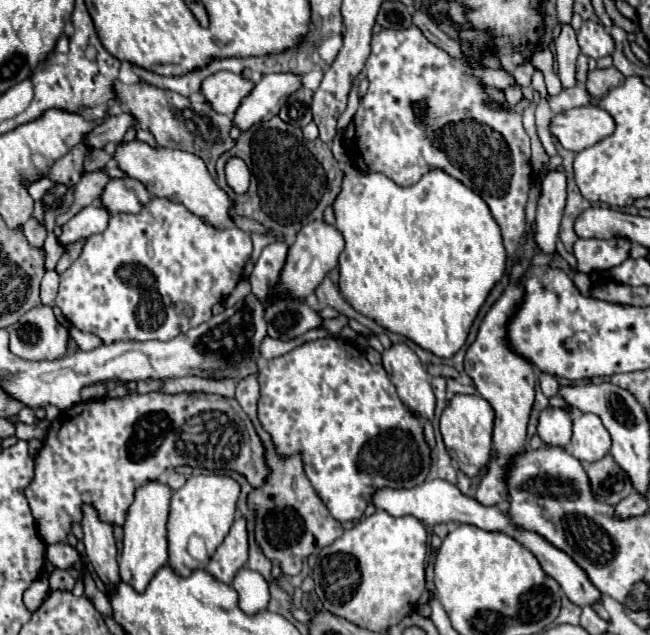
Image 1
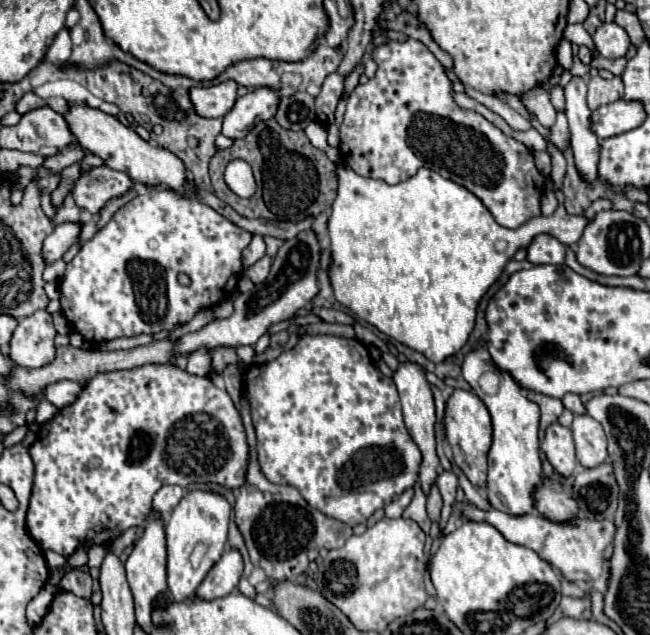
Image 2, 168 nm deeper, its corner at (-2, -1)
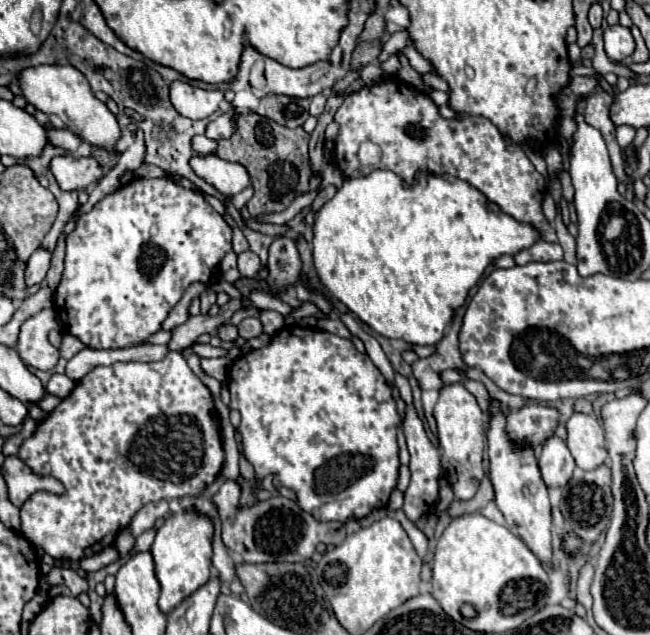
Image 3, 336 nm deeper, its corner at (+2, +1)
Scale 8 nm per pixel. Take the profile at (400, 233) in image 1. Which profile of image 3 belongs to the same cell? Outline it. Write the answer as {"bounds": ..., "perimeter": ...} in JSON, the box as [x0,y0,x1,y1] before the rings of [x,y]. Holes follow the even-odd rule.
{"bounds":[312,170,540,346],"perimeter":[[[374,170],[370,176],[364,178],[350,178],[344,180],[342,188],[334,194],[332,200],[328,200],[314,218],[314,240],[312,240],[312,256],[314,256],[314,268],[318,272],[320,282],[324,284],[324,288],[330,292],[332,298],[340,300],[344,306],[350,308],[352,314],[356,314],[364,324],[368,324],[374,332],[386,336],[386,338],[398,338],[404,340],[408,344],[414,346],[432,346],[438,344],[440,338],[444,336],[444,328],[452,322],[454,310],[458,306],[464,304],[468,292],[480,282],[484,270],[488,264],[492,264],[494,258],[502,256],[502,254],[510,254],[516,256],[520,250],[530,248],[534,242],[540,240],[540,234],[524,222],[514,220],[512,216],[508,216],[506,212],[502,212],[498,206],[494,208],[490,204],[490,200],[476,190],[474,186],[470,186],[468,182],[454,178],[454,176],[434,176],[434,174],[418,174],[418,182],[412,188],[404,188],[402,186],[402,178],[390,170]]]}

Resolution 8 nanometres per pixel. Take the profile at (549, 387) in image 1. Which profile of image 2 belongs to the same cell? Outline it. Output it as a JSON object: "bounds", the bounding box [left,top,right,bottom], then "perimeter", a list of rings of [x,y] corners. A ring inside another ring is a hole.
{"bounds":[562,394,586,414],"perimeter":[[[566,394],[566,396],[562,398],[562,404],[564,404],[564,408],[572,410],[574,414],[584,414],[584,412],[586,412],[586,410],[584,410],[584,404],[582,404],[582,400],[580,400],[578,394]]]}

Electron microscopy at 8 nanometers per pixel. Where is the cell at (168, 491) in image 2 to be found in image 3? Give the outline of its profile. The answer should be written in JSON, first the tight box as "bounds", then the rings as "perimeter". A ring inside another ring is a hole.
{"bounds":[128,500,168,536],"perimeter":[[[166,500],[146,504],[144,508],[140,508],[140,510],[136,512],[134,520],[130,520],[130,524],[128,524],[130,534],[132,534],[132,536],[140,536],[142,532],[150,530],[158,518],[166,516],[166,512],[168,512],[168,502],[166,502]]]}

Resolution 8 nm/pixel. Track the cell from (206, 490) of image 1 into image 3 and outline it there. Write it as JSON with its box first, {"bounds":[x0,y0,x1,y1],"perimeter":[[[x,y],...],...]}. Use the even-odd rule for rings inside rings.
{"bounds":[150,510,212,614],"perimeter":[[[196,510],[176,512],[166,518],[166,524],[158,530],[156,540],[150,548],[154,558],[154,572],[162,586],[158,608],[168,614],[172,612],[184,598],[202,588],[210,578],[210,556],[212,556],[212,520],[198,514]]]}

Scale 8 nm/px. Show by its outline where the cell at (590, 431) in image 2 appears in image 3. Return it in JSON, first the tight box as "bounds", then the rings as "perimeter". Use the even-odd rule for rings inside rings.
{"bounds":[566,414,606,470],"perimeter":[[[572,414],[566,422],[568,428],[568,450],[572,452],[578,468],[590,470],[598,468],[606,462],[606,442],[604,428],[600,426],[594,414]]]}

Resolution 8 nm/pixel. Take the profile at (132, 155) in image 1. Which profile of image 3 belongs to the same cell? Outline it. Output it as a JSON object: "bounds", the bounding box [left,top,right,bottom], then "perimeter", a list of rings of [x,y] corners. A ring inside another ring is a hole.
{"bounds":[18,64,122,150],"perimeter":[[[60,64],[30,66],[18,74],[18,82],[20,82],[24,98],[34,108],[38,108],[40,112],[58,116],[64,122],[64,126],[72,134],[80,136],[82,140],[86,140],[94,146],[104,146],[108,150],[114,150],[116,142],[122,136],[116,116],[106,108],[104,102],[100,102],[92,94],[86,76],[82,76],[82,72],[78,72],[74,66],[70,66],[70,64],[66,64],[66,66],[60,66]]]}

